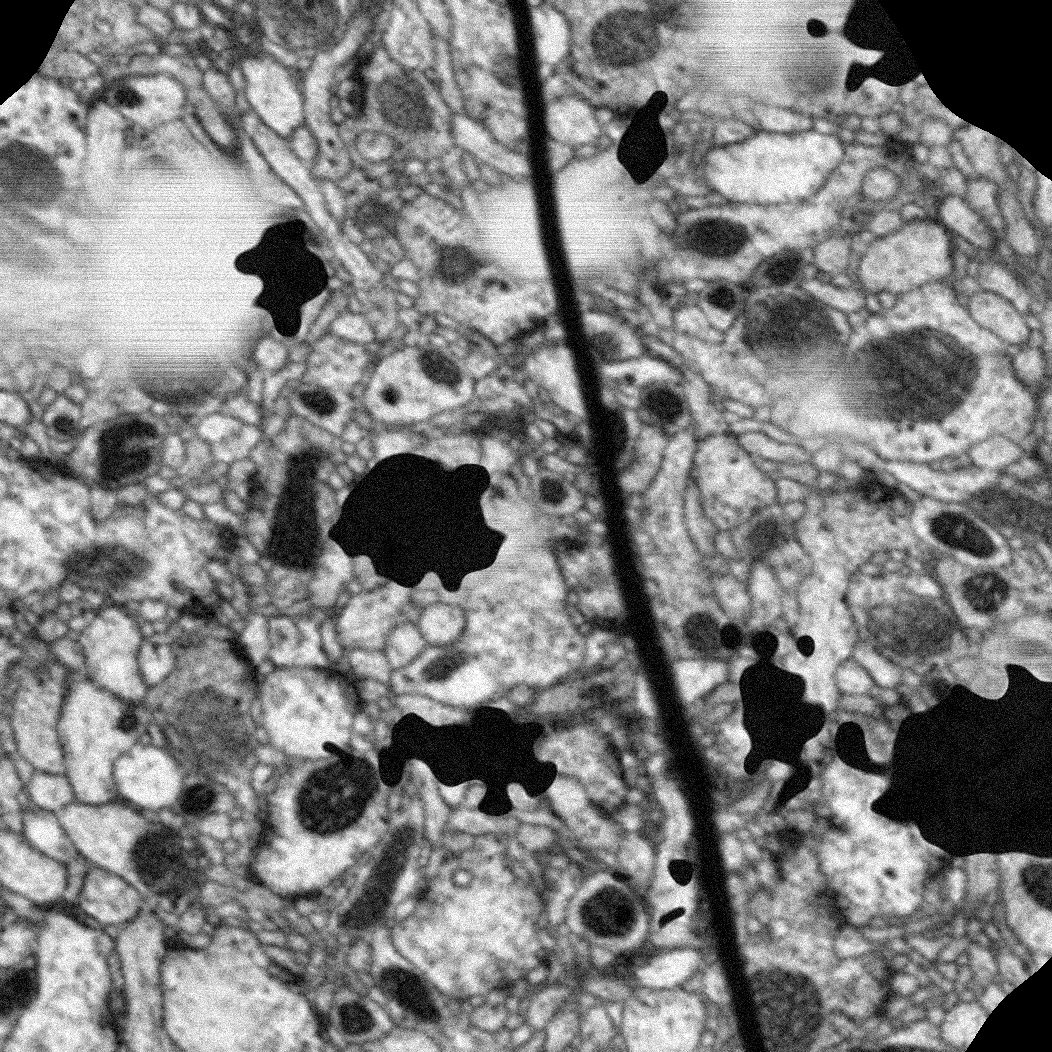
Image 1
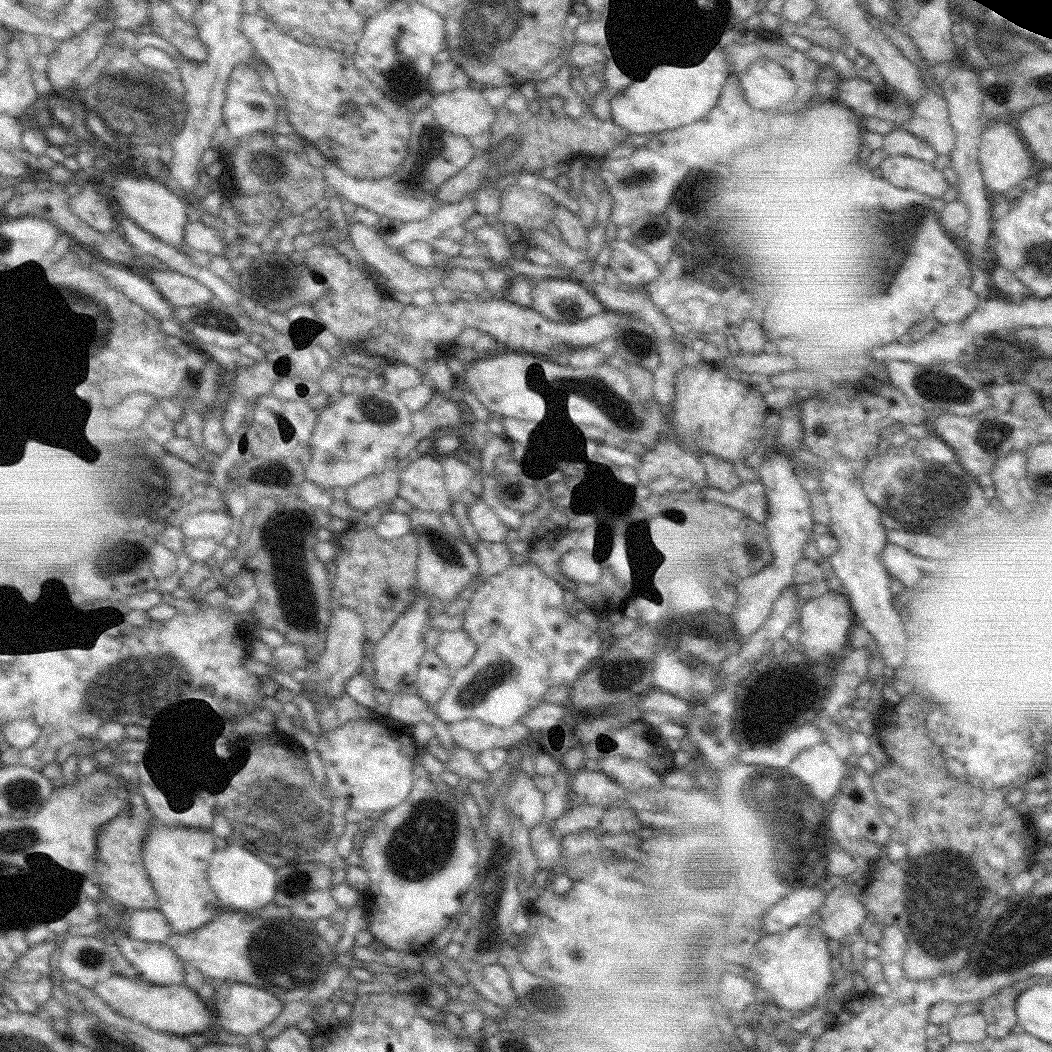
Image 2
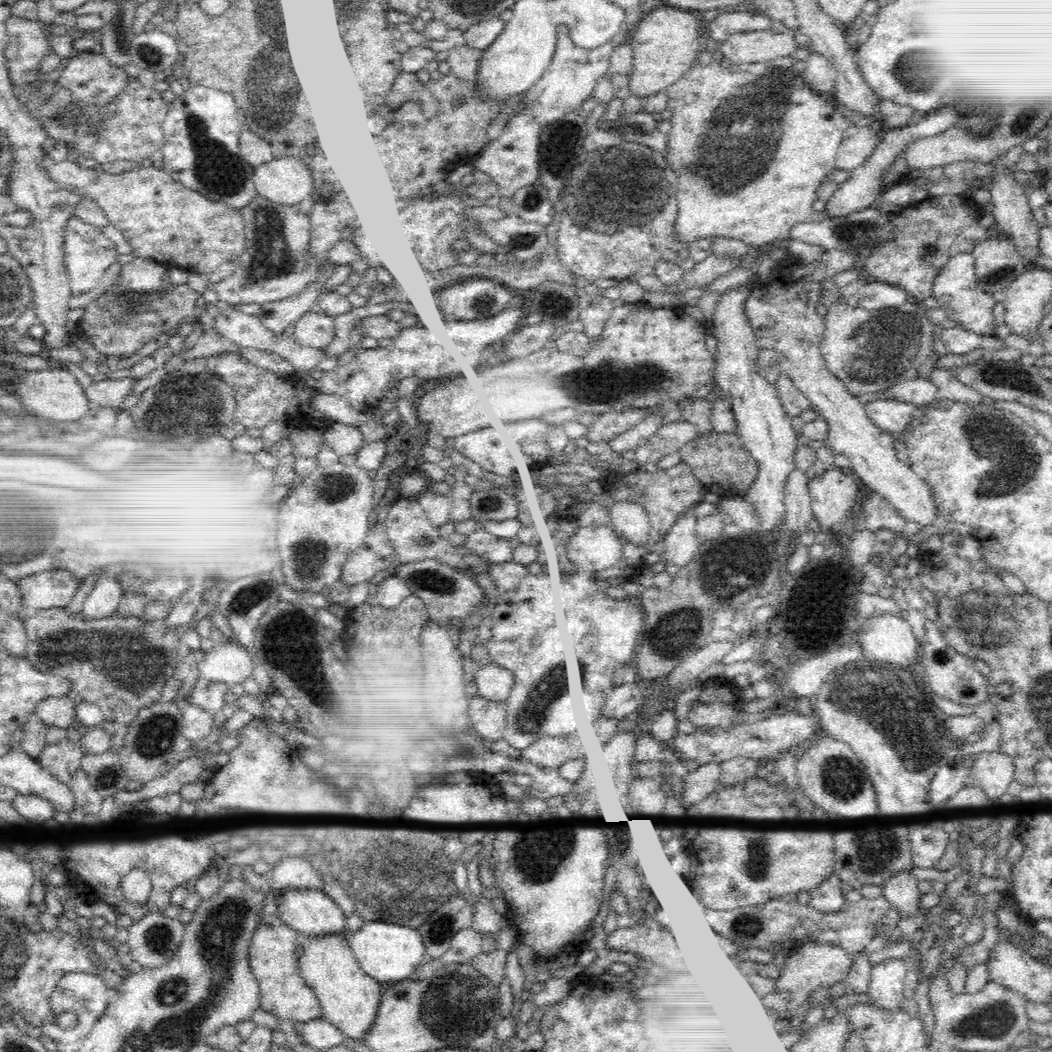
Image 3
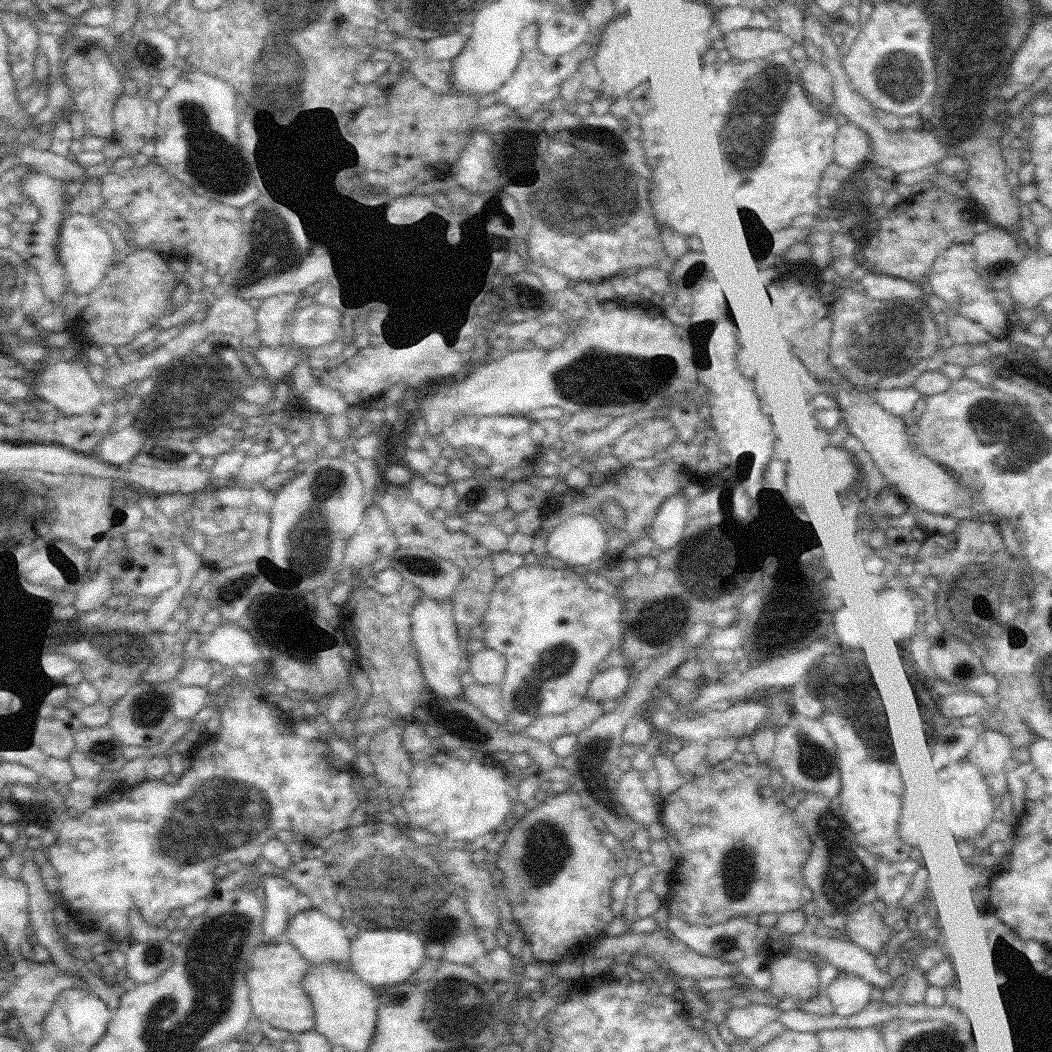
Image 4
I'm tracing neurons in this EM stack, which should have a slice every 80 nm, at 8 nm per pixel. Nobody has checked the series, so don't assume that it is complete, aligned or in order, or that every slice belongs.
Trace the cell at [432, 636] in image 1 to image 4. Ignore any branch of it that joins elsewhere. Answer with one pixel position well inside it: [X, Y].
[488, 667]

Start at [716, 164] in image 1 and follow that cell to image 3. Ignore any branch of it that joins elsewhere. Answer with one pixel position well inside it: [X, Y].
[519, 58]

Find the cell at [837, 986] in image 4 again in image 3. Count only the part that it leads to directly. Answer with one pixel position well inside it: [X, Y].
[887, 985]

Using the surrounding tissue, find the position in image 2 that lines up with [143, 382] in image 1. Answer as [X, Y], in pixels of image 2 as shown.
[114, 509]

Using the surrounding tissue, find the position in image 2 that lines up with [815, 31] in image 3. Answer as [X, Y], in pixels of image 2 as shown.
[966, 179]

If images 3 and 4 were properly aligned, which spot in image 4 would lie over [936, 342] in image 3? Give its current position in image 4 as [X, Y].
[946, 334]

